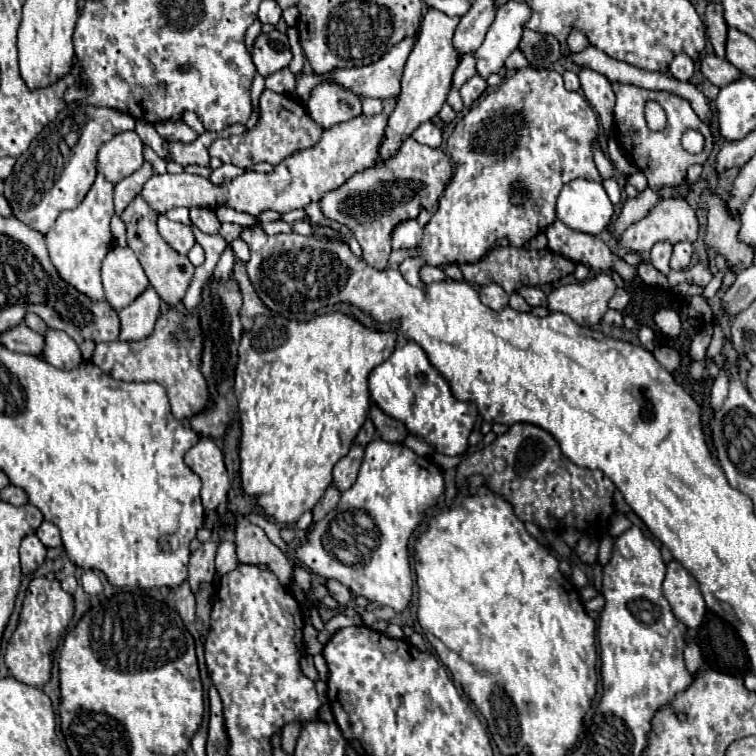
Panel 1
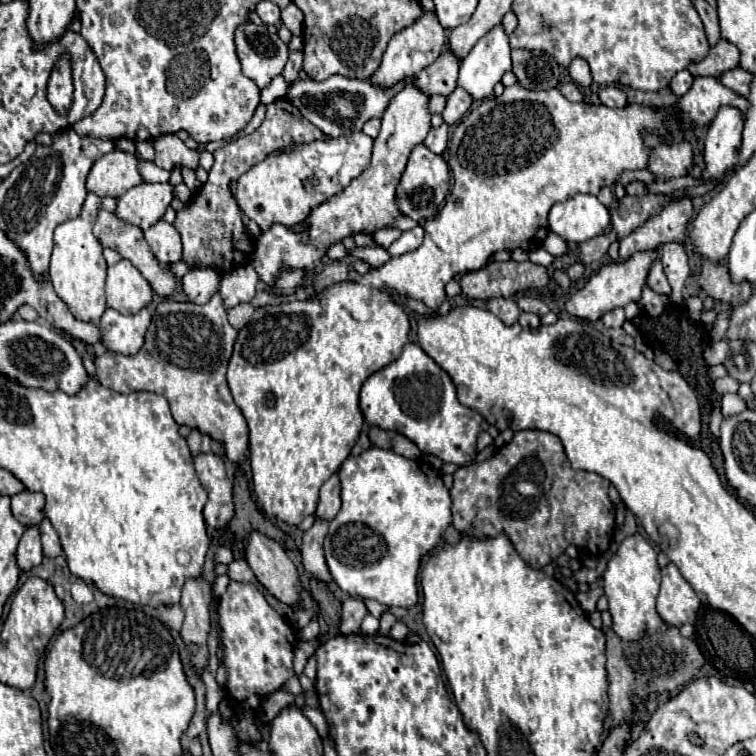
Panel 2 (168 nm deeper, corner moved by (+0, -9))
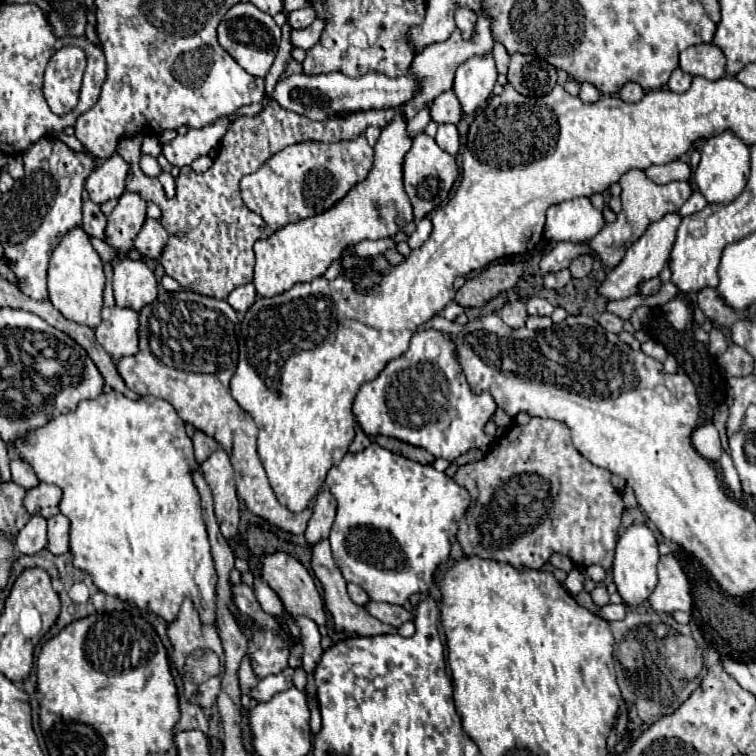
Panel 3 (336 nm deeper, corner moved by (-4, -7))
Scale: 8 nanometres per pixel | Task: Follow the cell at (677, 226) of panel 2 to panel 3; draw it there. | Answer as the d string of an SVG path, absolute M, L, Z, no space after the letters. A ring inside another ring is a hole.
M631 169L625 175L621 175L619 185L621 185L623 209L617 213L617 219L613 223L605 223L605 227L587 241L591 247L591 253L599 257L605 269L613 269L615 265L619 265L619 261L625 257L625 251L645 233L645 229L651 223L661 219L665 213L679 211L681 205L691 195L691 185L687 181L671 181L665 185L657 185L641 169Z

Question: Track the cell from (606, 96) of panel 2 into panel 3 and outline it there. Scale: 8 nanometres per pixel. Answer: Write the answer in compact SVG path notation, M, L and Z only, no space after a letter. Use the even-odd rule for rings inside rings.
M627 83L623 85L623 89L619 91L619 97L625 101L625 103L639 103L643 99L645 91L639 83Z

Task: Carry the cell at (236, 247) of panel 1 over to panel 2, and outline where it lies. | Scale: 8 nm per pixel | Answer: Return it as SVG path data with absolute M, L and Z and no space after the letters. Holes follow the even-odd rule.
M249 261L243 265L235 265L233 269L223 273L223 281L219 289L223 295L223 303L227 307L235 307L239 303L251 301L255 295L257 283L259 283L259 277Z

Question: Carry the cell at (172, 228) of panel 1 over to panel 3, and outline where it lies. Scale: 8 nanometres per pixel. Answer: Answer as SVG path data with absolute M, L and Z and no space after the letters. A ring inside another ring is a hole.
M145 219L143 229L137 233L133 247L147 259L155 259L161 255L161 247L165 245L167 231L161 227L157 219Z

